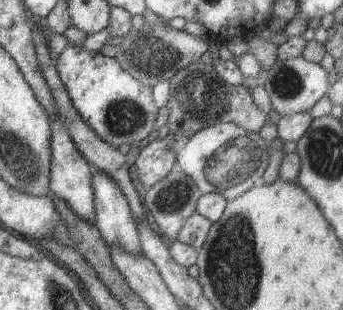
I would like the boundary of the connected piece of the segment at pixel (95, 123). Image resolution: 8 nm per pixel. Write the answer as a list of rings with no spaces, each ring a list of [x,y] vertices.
[[[67,44],[56,56],[55,69],[72,106],[80,118],[113,147],[138,142],[152,131],[158,108],[152,101],[150,87],[132,78],[112,58]]]

